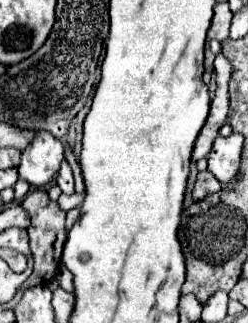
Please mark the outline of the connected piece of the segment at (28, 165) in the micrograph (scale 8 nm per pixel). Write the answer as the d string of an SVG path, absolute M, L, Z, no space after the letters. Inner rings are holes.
M35 131L33 141L21 155L19 179L31 183L31 187L41 187L49 183L63 161L63 143L49 131Z

